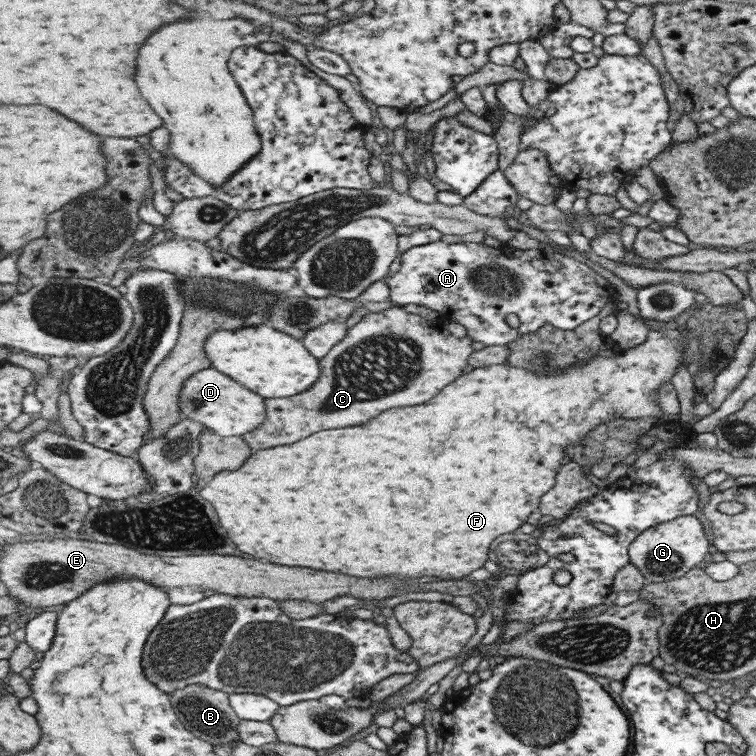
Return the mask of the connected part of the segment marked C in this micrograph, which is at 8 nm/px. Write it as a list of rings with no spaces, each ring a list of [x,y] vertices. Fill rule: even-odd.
[[[402,306],[383,312],[367,313],[348,330],[345,340],[341,340],[320,360],[322,376],[319,380],[309,390],[295,397],[268,398],[267,420],[243,437],[254,451],[265,450],[265,448],[299,442],[321,430],[365,424],[389,408],[429,402],[462,375],[463,368],[468,364],[468,358],[475,352],[473,342],[475,341],[468,335],[463,338],[456,337],[447,326],[441,327],[434,322],[427,323],[419,314],[408,314]]]

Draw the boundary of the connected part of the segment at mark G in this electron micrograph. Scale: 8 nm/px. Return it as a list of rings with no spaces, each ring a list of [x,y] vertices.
[[[694,515],[679,516],[669,522],[660,522],[639,533],[630,546],[630,562],[649,583],[667,582],[682,577],[695,564],[708,558],[709,540]]]

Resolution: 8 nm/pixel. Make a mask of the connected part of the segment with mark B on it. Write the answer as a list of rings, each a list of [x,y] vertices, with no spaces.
[[[191,684],[181,690],[175,690],[170,695],[170,700],[174,708],[175,715],[181,720],[187,730],[193,732],[202,740],[211,744],[219,744],[228,748],[238,738],[239,724],[243,720],[239,719],[233,707],[231,707],[230,695],[219,690],[213,690],[207,686]]]

